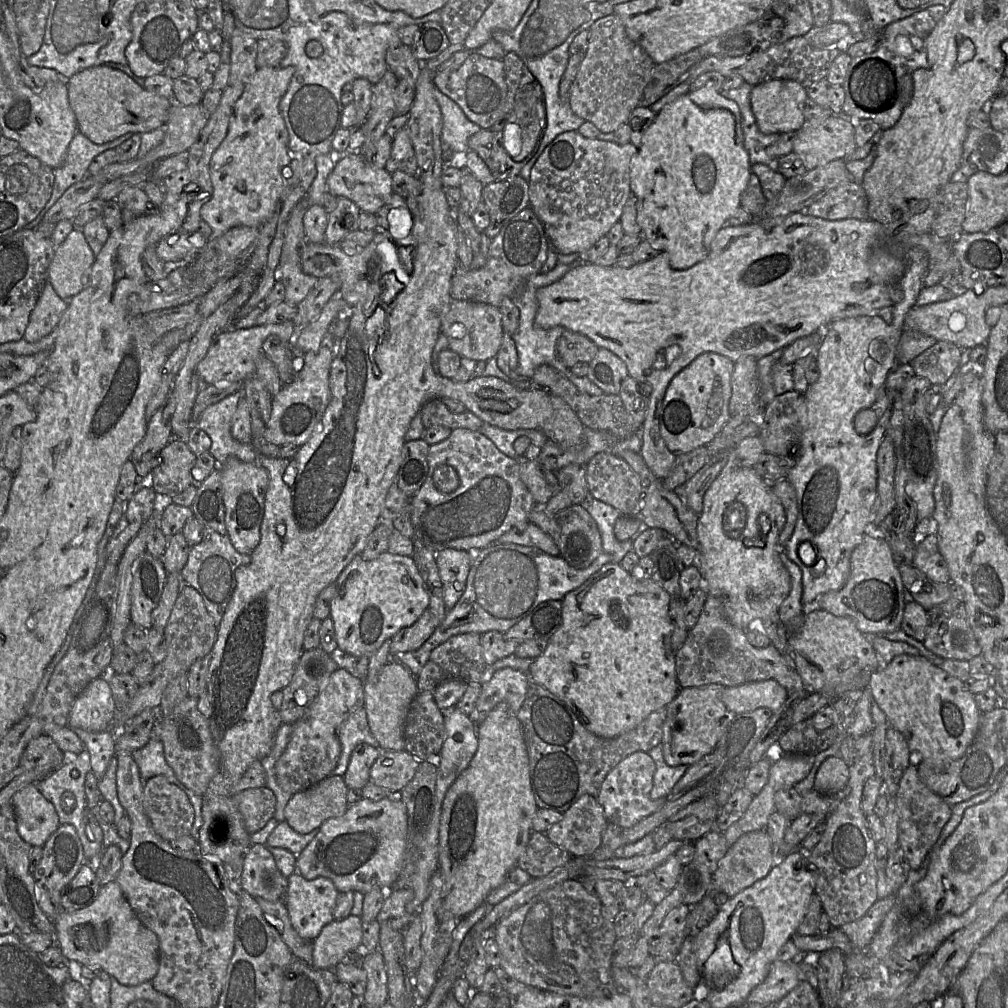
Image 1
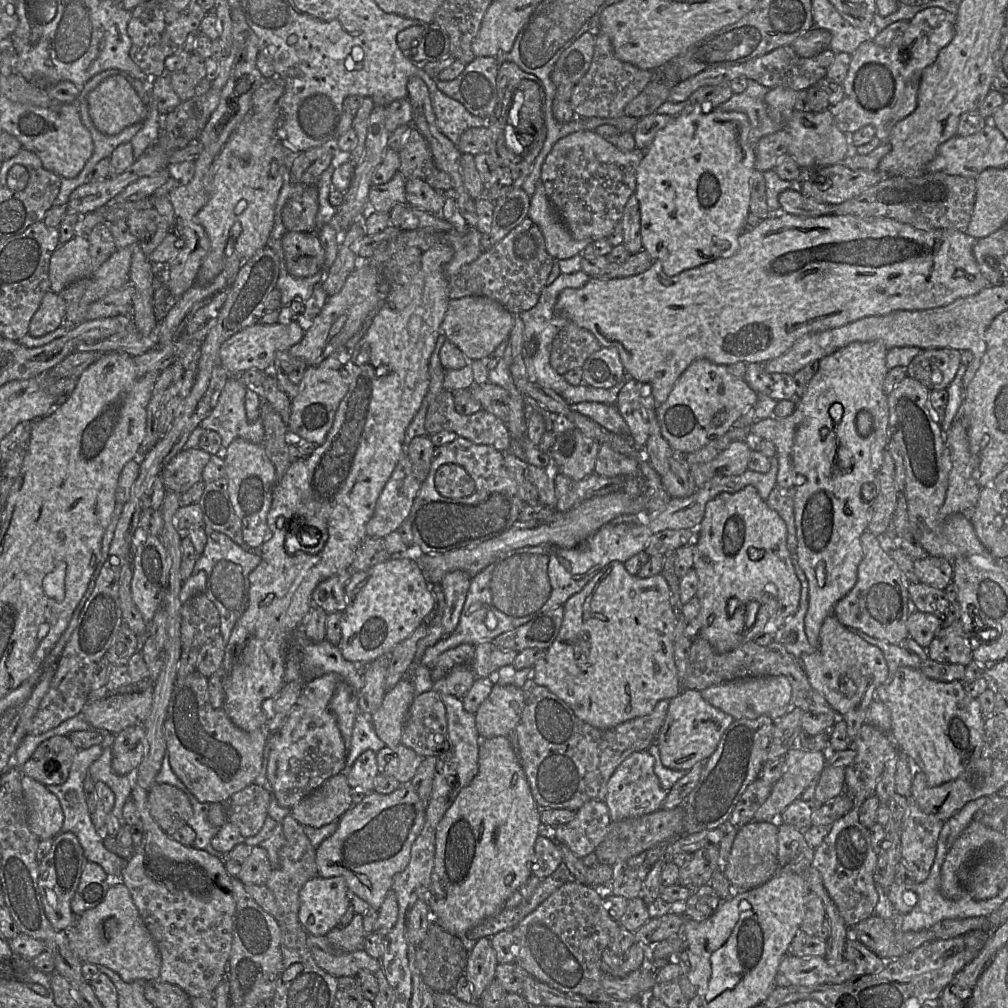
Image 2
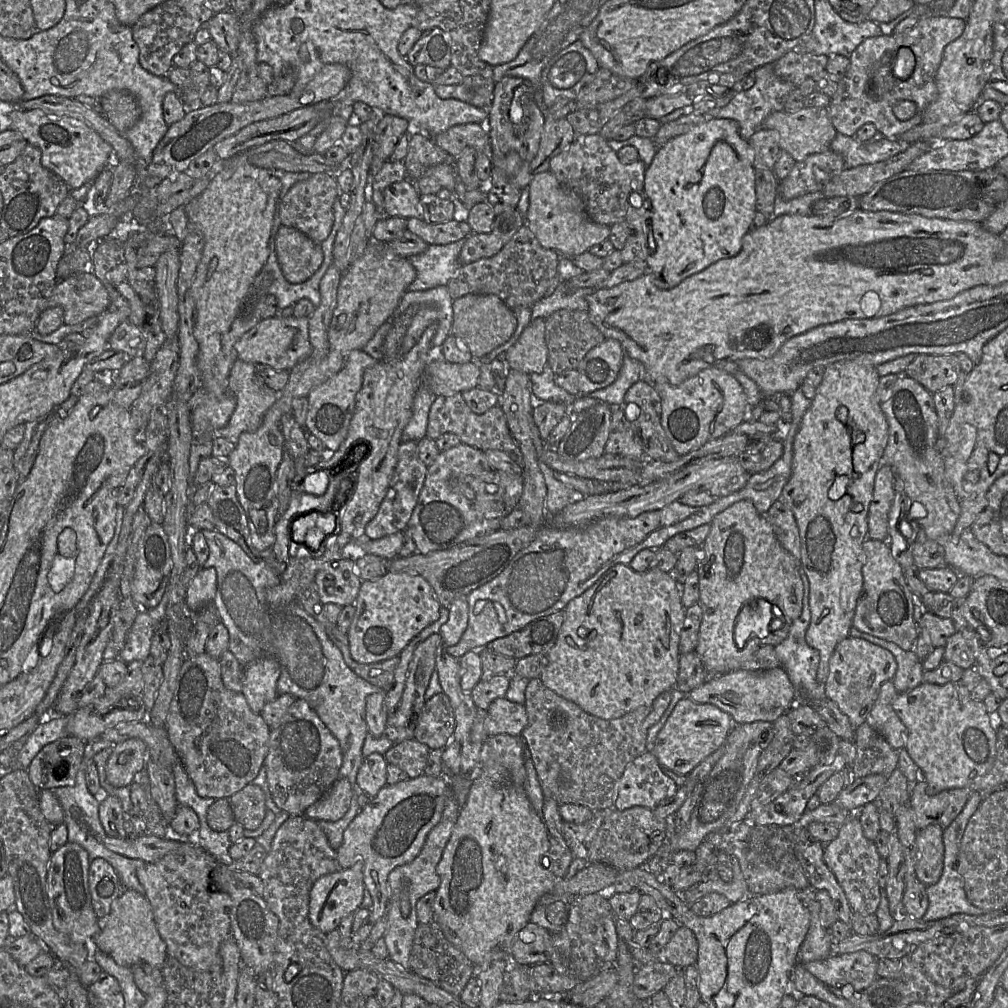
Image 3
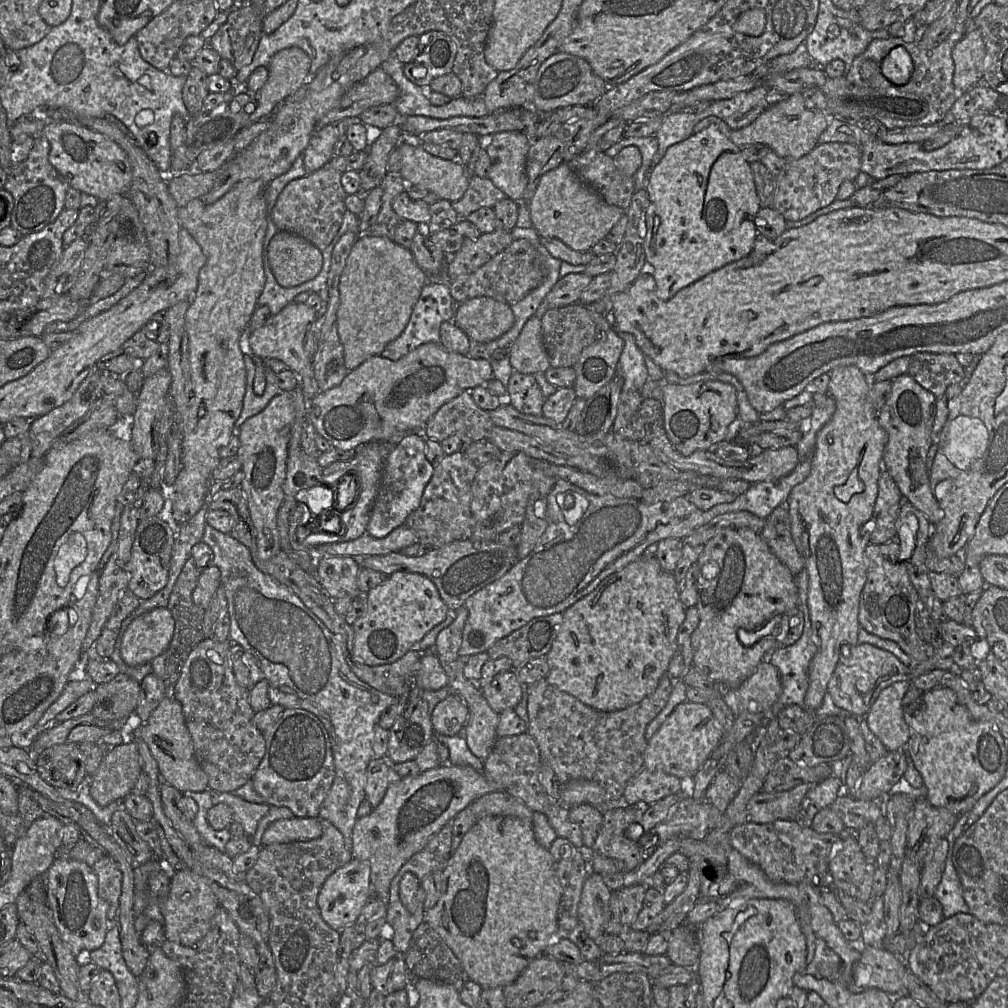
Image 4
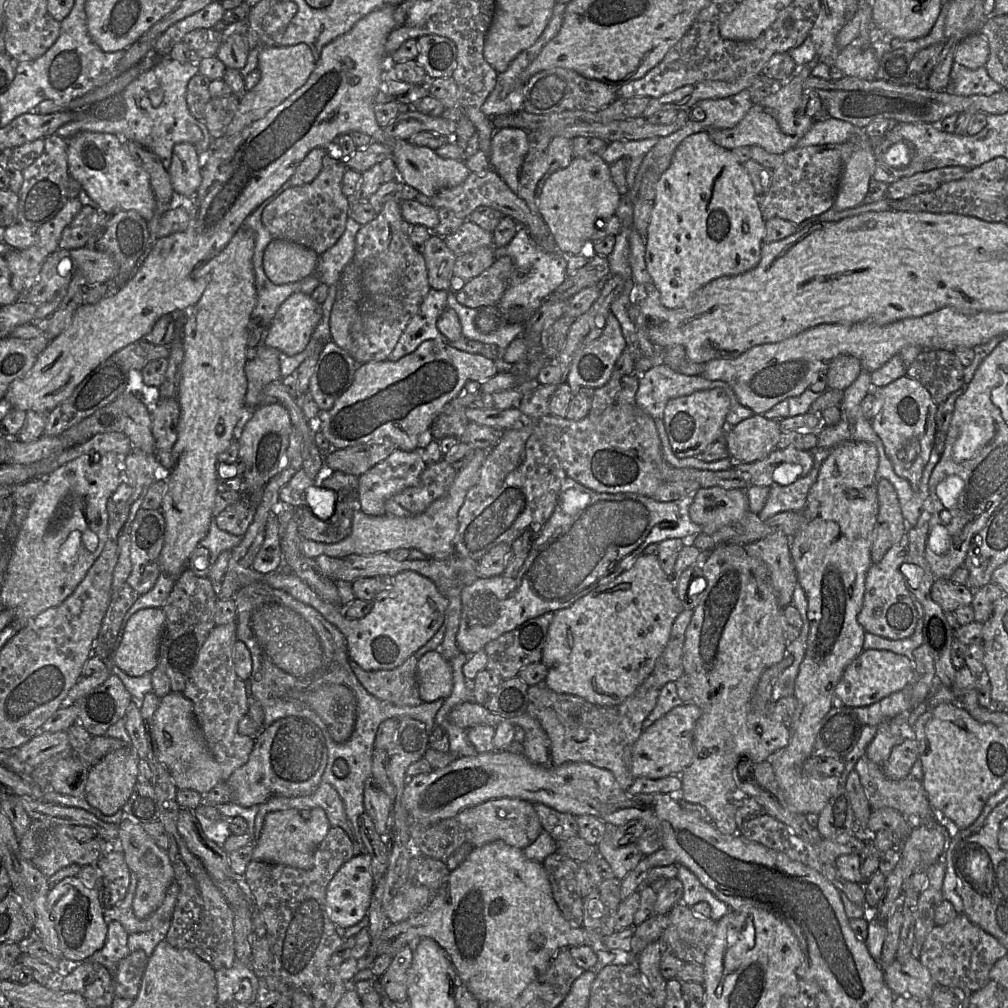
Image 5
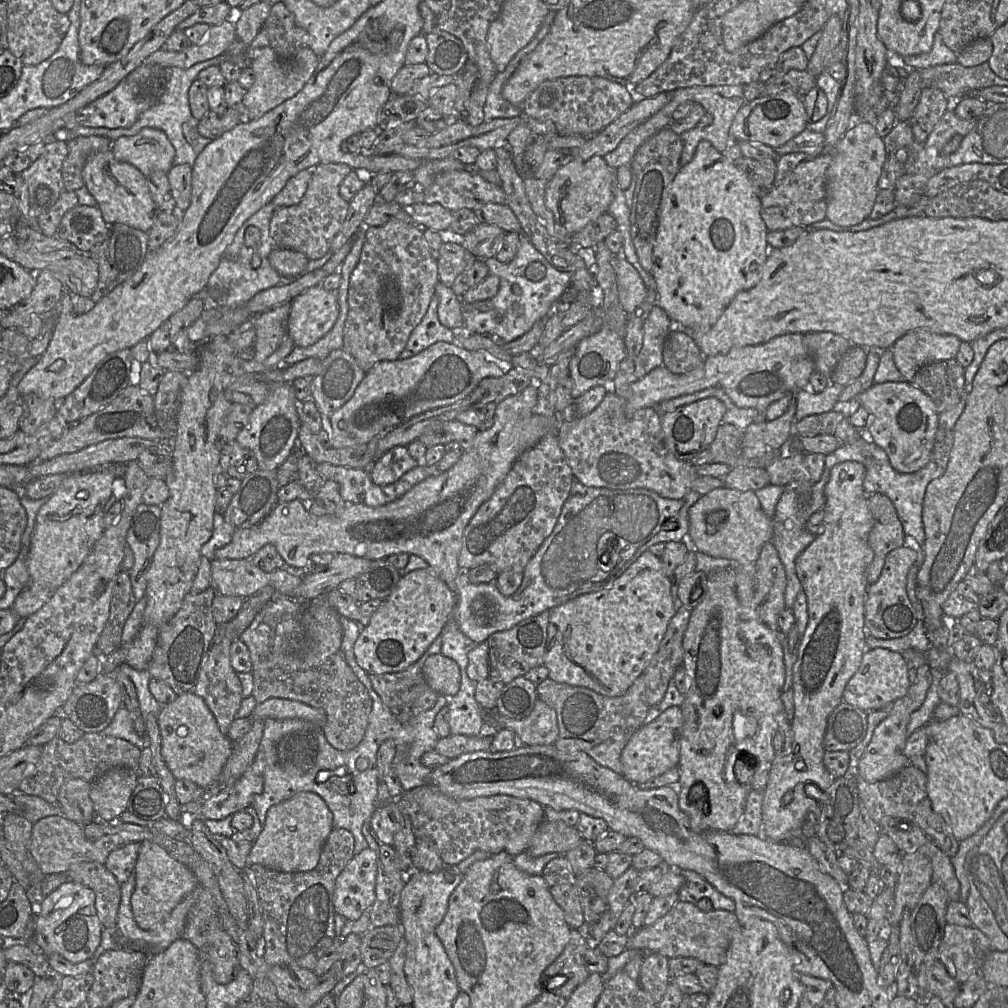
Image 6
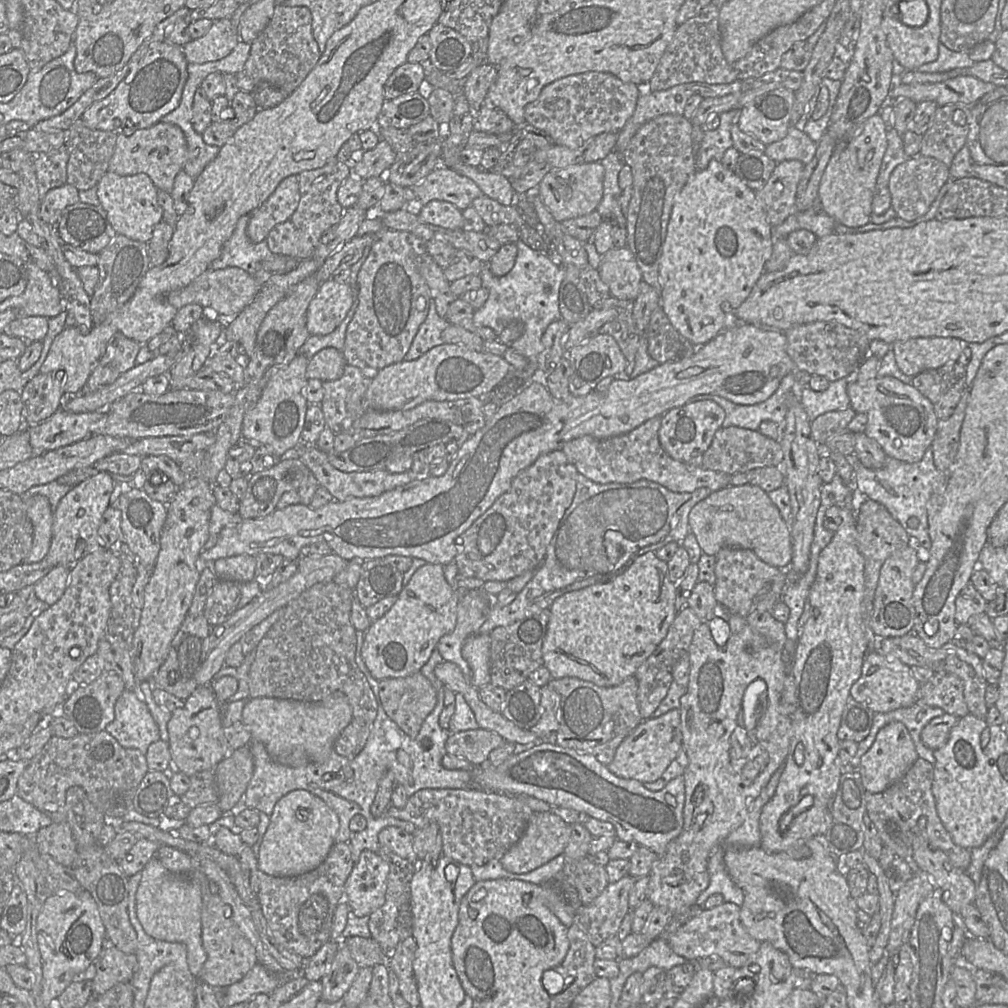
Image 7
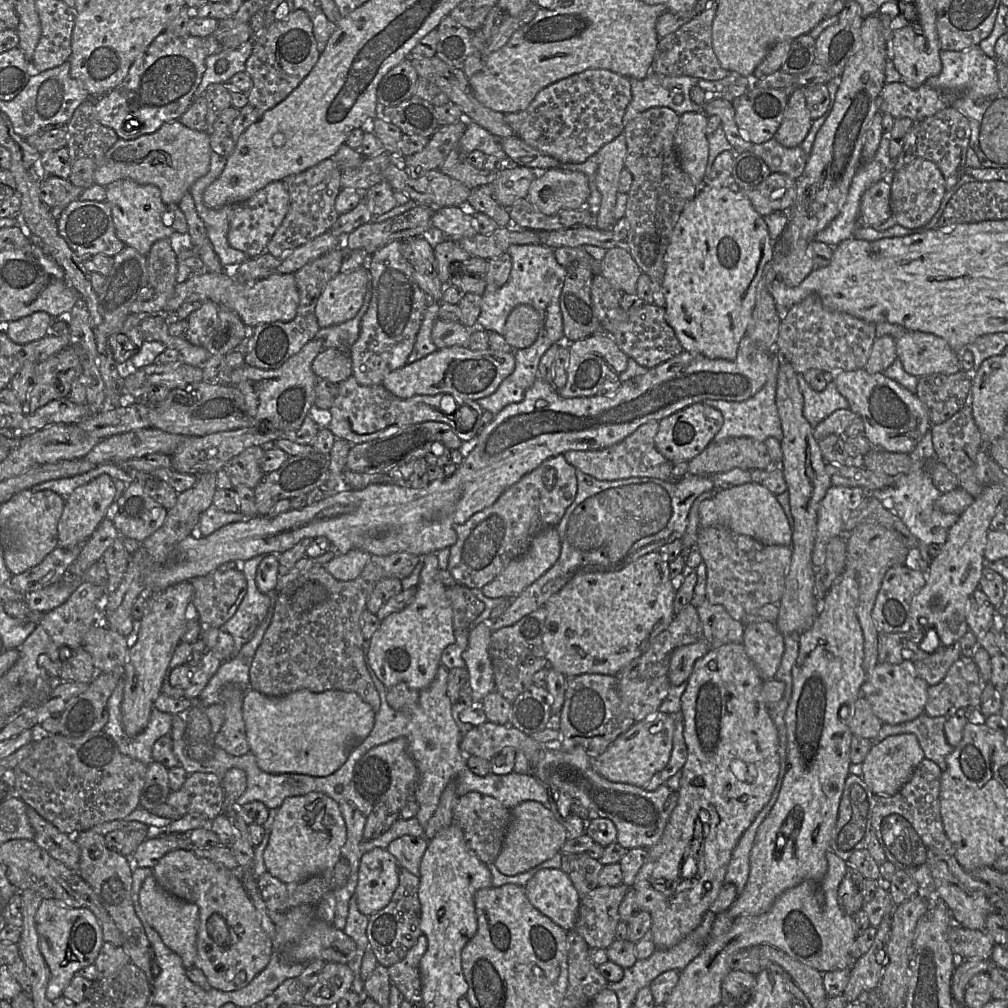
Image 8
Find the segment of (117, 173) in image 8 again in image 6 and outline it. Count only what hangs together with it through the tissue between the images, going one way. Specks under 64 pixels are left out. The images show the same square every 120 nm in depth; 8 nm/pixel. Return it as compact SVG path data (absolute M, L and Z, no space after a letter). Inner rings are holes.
M151 127L134 136L119 137L112 152L115 159L135 166L146 177L157 170L168 173L175 157L175 148L166 133Z

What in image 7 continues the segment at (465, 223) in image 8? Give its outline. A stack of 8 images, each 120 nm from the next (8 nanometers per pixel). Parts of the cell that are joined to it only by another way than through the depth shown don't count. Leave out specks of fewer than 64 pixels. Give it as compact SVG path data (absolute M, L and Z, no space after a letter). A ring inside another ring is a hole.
M433 200L426 205L416 206L415 209L423 222L450 230L462 230L462 211L449 202Z

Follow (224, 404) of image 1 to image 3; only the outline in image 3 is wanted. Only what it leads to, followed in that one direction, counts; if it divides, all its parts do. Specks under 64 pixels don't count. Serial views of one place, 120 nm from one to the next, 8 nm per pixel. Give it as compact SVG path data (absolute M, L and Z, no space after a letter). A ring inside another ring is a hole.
M237 358L229 376L229 390L237 399L236 408L228 424L215 431L215 437L225 437L236 444L243 432L254 432L262 424L267 410L275 403L278 394L257 376L256 365Z

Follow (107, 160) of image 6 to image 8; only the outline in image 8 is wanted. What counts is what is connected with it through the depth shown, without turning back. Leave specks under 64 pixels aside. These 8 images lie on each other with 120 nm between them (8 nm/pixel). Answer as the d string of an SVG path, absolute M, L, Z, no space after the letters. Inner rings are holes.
M131 179L116 181L106 187L106 199L112 214L117 237L126 245L134 248L147 257L152 245L162 239L169 239L175 230L163 223L163 214L167 211L166 204L161 199L160 189L152 184L138 184Z

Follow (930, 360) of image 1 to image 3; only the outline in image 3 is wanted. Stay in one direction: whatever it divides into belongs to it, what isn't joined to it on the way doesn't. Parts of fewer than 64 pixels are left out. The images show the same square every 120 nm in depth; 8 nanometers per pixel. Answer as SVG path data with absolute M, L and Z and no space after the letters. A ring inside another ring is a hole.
M918 354L908 365L904 375L914 379L934 394L947 386L953 386L961 372L955 354Z

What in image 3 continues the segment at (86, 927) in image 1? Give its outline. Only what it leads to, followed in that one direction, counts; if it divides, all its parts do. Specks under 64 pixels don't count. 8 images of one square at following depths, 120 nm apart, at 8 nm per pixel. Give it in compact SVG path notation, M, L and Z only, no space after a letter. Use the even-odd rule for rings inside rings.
M124 889L113 901L109 914L99 919L100 929L91 945L109 955L121 966L132 968L147 963L162 968L167 957L167 948L157 930L152 907L145 895L132 889Z

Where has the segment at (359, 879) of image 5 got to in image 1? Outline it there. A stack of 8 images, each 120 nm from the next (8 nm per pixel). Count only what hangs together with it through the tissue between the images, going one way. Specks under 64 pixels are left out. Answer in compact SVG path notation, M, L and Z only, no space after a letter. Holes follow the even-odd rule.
M298 872L288 877L284 904L293 928L302 938L315 939L322 928L334 920L338 894L328 878L307 880Z

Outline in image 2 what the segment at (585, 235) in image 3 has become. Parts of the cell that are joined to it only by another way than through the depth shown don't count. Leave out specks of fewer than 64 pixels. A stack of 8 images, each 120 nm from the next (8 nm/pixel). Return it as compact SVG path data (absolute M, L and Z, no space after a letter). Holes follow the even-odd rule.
M539 181L530 198L528 217L541 229L547 252L556 259L568 259L581 252L592 239L576 240L553 207Z

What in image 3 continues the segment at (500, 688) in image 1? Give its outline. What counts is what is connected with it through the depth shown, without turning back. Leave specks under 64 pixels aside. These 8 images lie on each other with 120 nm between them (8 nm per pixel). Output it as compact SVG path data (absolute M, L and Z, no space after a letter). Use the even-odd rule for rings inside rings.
M506 697L495 699L486 712L485 731L488 737L499 734L520 737L527 726L525 706Z

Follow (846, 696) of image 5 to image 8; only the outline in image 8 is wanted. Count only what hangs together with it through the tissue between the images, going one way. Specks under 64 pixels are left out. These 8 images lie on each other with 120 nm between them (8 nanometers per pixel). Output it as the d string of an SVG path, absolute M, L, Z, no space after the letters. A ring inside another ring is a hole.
M904 660L900 664L878 662L866 676L861 687L861 696L871 705L873 713L882 723L896 725L912 721L925 713L929 685L916 672L914 662Z

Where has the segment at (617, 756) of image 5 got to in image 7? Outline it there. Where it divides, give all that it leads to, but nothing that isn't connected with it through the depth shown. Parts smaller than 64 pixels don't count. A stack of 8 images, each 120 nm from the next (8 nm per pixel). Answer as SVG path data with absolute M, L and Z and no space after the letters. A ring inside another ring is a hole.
M635 676L612 687L601 687L575 677L551 678L547 684L561 696L556 744L591 754L605 766L612 762L620 743L643 721Z

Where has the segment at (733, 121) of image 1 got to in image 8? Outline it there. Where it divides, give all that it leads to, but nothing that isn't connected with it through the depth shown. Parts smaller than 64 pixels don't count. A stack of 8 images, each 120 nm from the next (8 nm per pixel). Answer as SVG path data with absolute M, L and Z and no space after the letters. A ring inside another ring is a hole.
M705 186L686 204L664 256L666 271L663 281L665 318L684 350L710 359L736 358L740 341L746 335L752 317L757 285L765 265L773 258L774 242L763 217L741 190Z

